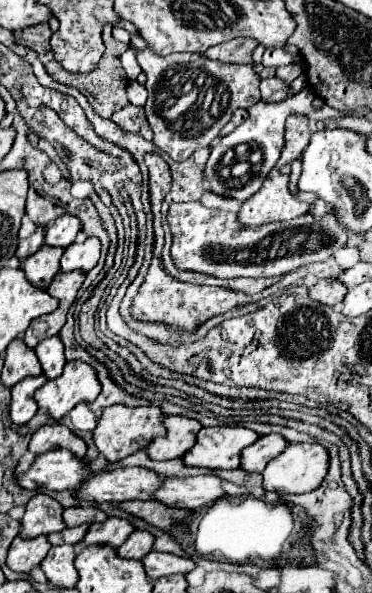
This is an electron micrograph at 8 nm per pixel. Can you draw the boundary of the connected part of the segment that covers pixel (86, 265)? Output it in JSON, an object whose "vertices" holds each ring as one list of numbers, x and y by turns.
{"vertices":[[88,237,82,243,72,243,70,247,66,247,64,255,62,255,62,271,74,271,74,269,82,269,82,271,90,271,100,257,100,239]]}

